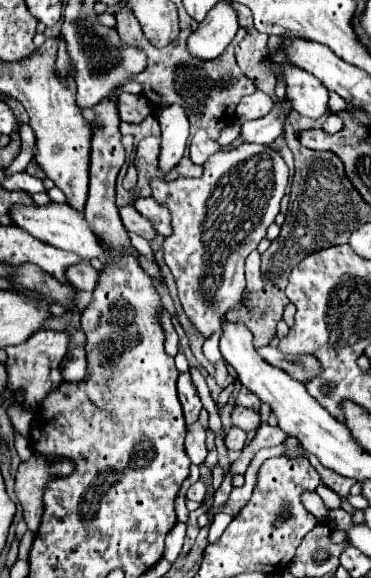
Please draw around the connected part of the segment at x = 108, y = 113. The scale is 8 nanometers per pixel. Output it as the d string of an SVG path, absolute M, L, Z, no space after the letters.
M110 96L106 102L102 102L102 106L98 106L96 112L96 122L98 126L92 128L92 152L90 152L90 192L88 192L88 200L86 200L86 208L84 208L84 216L88 218L90 226L94 226L94 232L102 238L104 246L110 246L114 250L122 250L122 248L132 248L128 234L124 230L124 224L120 220L118 214L118 206L116 206L116 176L124 164L124 148L120 144L120 118L118 118L118 110L116 110L116 96Z

